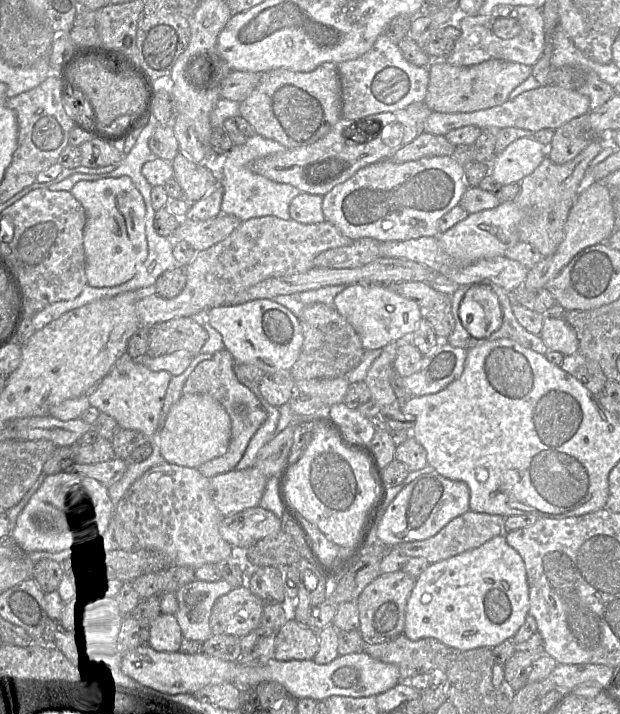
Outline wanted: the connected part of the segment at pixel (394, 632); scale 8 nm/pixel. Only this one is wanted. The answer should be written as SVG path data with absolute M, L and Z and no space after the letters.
M403 572L381 574L365 587L356 600L359 610L359 631L365 643L381 643L403 634L408 598L417 578Z

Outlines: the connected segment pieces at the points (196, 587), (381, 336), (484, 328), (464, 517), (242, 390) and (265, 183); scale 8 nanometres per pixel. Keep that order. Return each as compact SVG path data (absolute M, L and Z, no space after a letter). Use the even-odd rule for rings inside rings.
M194 580L174 594L178 602L176 620L187 639L204 642L212 635L210 615L215 601L232 590L226 581Z
M380 284L347 285L335 296L334 308L354 328L365 351L383 349L389 343L410 338L423 317L414 300Z
M480 285L471 286L460 303L458 315L467 332L481 339L501 327L502 309L492 290Z
M468 511L452 519L436 535L425 540L403 542L391 548L396 548L408 557L422 557L430 564L442 561L465 551L477 548L490 539L504 534L505 517L502 515Z
M227 349L220 350L214 353L210 360L203 360L195 367L182 389L183 395L209 394L223 406L231 419L231 437L227 452L197 468L207 478L234 470L242 459L251 438L267 419L266 409L260 399L237 379L234 364L235 360L231 353Z
M255 134L247 138L243 145L236 146L233 144L230 151L223 153L224 165L221 169L221 185L223 187L222 213L235 216L242 222L265 216L275 216L282 220L290 220L290 203L301 191L290 184L269 180L249 169L249 164L252 161L286 150L280 143Z

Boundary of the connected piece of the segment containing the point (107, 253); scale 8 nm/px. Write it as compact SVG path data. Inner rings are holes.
M121 176L78 181L71 193L81 203L86 215L83 245L87 284L102 288L129 281L148 255L145 235L146 207L140 191L130 177Z

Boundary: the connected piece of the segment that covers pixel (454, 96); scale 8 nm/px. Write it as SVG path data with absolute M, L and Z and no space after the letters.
M488 60L470 67L433 61L427 69L429 84L423 102L431 111L440 113L466 113L499 106L532 73L531 66L503 60Z

